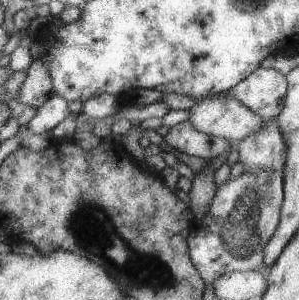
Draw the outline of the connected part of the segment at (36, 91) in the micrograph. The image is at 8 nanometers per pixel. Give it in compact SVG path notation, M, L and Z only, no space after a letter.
M36 59L31 63L27 77L19 89L17 101L38 110L50 97L53 83L47 65Z

